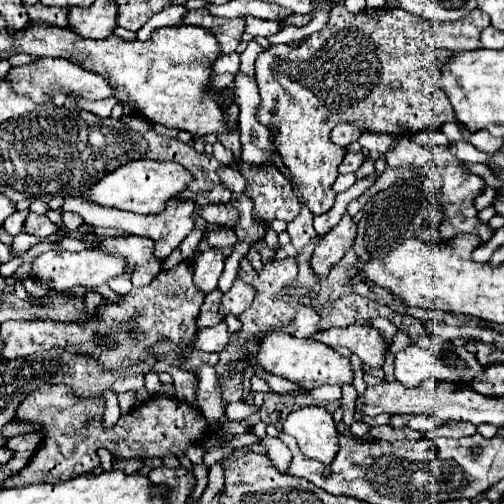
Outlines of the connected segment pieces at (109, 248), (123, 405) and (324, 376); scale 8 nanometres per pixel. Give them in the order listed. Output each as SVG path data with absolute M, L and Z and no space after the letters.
M86 235L82 241L92 243L92 249L124 257L128 261L126 271L110 279L110 289L126 295L136 287L148 285L160 273L160 261L152 255L152 243L146 237L128 235L128 237L98 237Z
M127 391L125 393L120 393L117 395L119 400L119 406L122 415L126 415L131 410L134 400L136 399L135 391Z
M272 331L266 333L260 343L258 343L258 351L252 357L252 361L256 361L264 371L270 371L274 375L280 375L288 381L298 383L302 389L310 391L316 389L324 383L328 385L344 385L344 383L352 383L352 367L350 367L350 359L338 355L332 347L314 341L314 339L298 339L290 333L282 333L282 331Z

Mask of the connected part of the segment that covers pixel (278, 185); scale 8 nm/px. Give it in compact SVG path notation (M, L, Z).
M240 163L240 173L246 177L246 195L254 201L254 219L292 221L300 213L300 199L274 165Z

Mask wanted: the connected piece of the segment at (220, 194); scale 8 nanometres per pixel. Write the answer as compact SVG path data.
M212 189L212 193L206 193L202 197L196 197L196 203L198 205L208 205L208 203L228 203L232 199L232 193L230 189Z

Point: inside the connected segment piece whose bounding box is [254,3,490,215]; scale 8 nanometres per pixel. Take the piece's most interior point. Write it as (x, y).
(380, 68)

